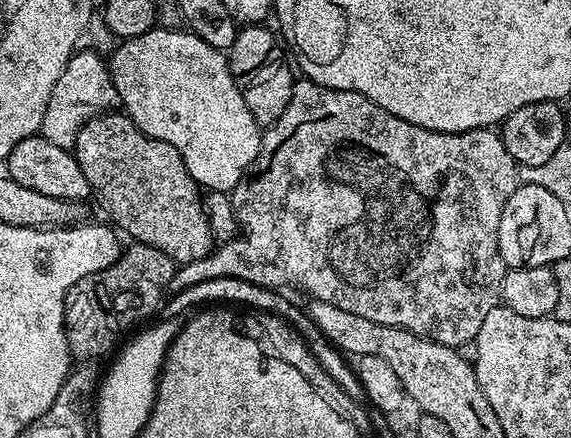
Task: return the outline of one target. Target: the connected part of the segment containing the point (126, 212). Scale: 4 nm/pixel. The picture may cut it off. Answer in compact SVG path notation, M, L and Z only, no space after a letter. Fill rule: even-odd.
M115 111L102 113L86 123L76 137L72 152L80 163L80 171L84 171L84 179L88 179L93 200L98 200L111 217L109 220L137 244L156 247L176 263L204 259L214 252L216 242L208 223L203 194L200 186L192 179L188 167L184 167L184 159L176 147L148 136L134 125L134 120L126 116L125 112Z

